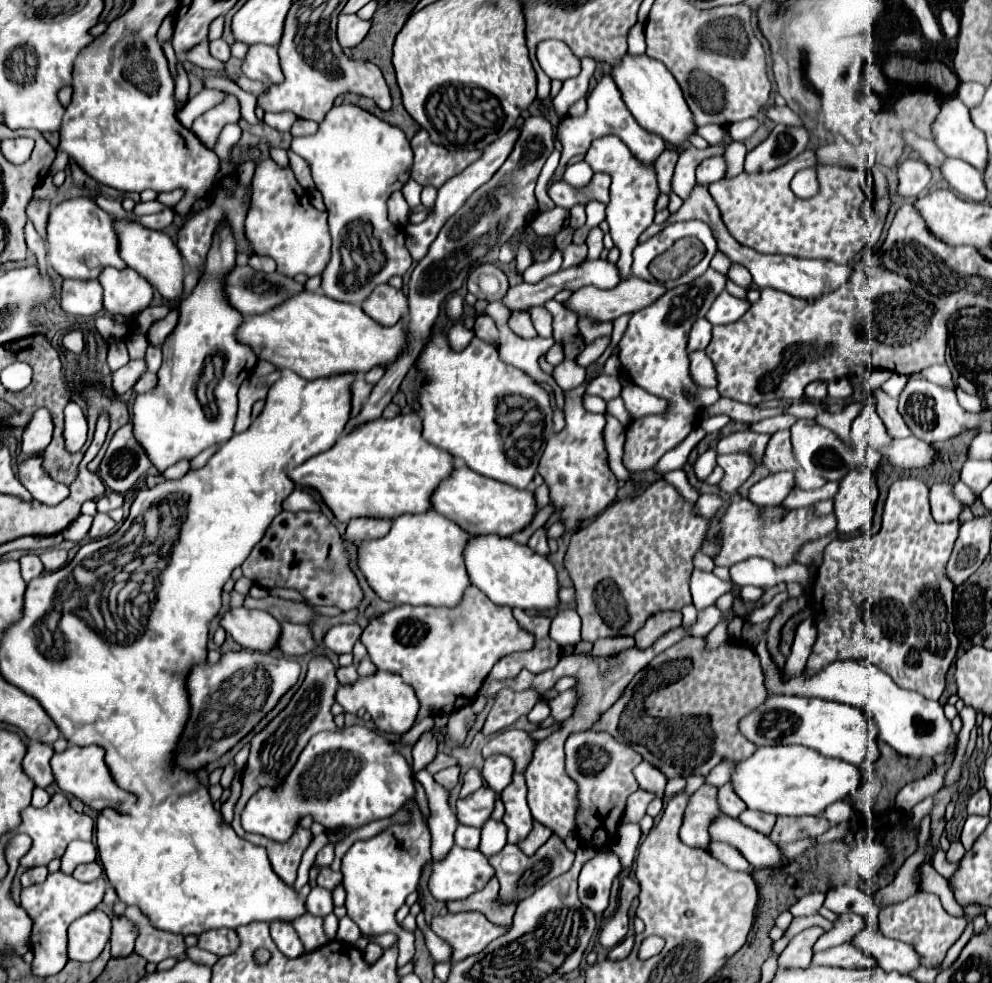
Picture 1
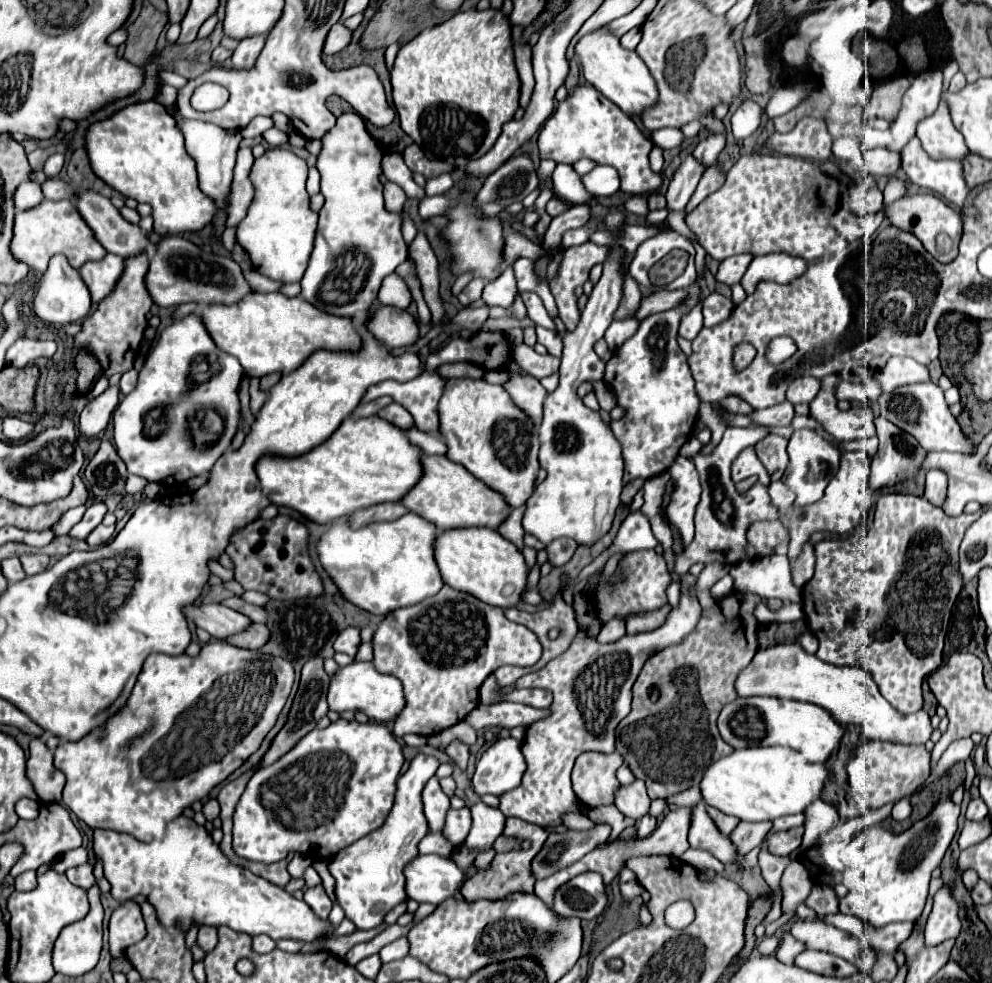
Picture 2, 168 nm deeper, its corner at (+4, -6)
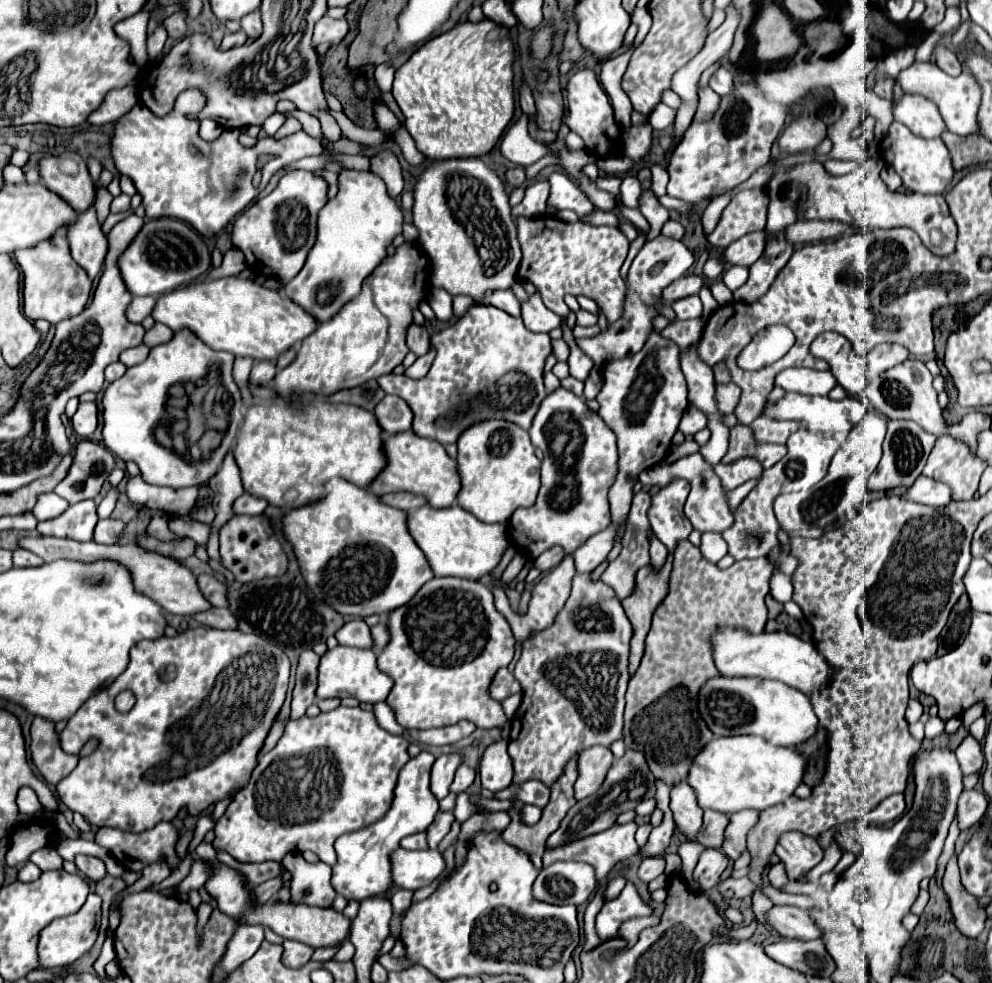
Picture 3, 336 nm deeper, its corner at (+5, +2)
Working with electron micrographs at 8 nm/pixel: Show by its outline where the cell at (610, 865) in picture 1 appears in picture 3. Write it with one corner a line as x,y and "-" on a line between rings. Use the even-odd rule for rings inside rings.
554,862
542,868
532,884
532,896
548,904
582,904
596,888
594,868
586,862

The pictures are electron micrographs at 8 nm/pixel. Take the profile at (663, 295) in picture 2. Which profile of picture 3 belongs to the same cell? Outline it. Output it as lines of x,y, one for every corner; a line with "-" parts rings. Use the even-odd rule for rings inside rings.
688,274
688,276
682,276
678,278
676,282
672,282
666,290
664,290
664,300
666,302
674,302
678,298
686,298
686,296
692,296
692,294
698,294
700,288
704,286
704,278
698,276
698,274

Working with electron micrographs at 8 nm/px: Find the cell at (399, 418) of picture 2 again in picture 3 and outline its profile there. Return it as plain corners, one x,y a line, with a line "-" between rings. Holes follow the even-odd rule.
386,396
374,410
374,416
382,428
384,434
396,434
412,428
412,410
410,406
396,396

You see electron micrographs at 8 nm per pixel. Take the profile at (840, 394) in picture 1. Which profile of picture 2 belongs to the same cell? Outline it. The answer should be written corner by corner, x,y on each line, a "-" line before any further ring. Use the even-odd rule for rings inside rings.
836,374
825,376
821,380
821,392
815,396
811,406
811,416
817,418
823,428
835,436
839,442
851,442
875,436
873,412
869,406
857,406
847,412
837,410
838,400
835,389
839,382

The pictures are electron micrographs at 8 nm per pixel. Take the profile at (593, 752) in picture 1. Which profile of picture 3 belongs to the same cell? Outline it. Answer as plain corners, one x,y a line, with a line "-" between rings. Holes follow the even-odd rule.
592,746
580,752
580,766
578,766
580,774
574,784
576,800
584,800
592,796
602,786
612,762
614,756
608,746

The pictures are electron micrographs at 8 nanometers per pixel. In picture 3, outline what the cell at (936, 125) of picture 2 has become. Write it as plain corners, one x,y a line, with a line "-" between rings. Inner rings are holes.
904,94
894,102
894,120
902,122
912,134
922,138
938,138
944,132
944,120
934,102
918,94

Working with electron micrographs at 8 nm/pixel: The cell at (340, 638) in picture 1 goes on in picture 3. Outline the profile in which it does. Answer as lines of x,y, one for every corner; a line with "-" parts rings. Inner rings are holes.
360,618
346,622
334,636
336,636
338,644
342,644
342,646
370,648
370,650
374,648
374,642
372,642
372,636
370,636
370,628

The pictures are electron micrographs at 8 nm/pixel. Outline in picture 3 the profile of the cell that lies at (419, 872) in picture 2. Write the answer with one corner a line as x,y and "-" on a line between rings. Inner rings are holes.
398,848
392,852
392,884
396,888
406,890
418,890
422,886
428,886
432,880
436,880
444,870
444,858
438,850
404,850

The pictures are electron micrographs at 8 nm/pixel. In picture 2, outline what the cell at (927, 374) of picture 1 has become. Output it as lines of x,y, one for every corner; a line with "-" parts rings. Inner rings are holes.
891,358
887,366
877,374
881,388
885,392
891,392
905,384
917,384
917,382
929,382
929,368
921,366
913,358

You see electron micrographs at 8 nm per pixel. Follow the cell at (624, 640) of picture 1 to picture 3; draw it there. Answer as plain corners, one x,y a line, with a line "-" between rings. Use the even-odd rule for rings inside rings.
642,490
634,496
632,510
626,522
626,532
622,538
622,552
620,556
608,564
608,568
602,574
602,582
606,582
610,588
614,588
616,596
622,600
632,594
634,590
634,576
638,568
650,562
648,556
648,506
652,506
650,492

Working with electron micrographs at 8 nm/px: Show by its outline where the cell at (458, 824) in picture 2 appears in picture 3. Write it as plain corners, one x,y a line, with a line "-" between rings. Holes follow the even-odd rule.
438,812
438,814
436,814
434,822
432,822
432,824
428,826
428,830
426,830
428,848
432,848
432,850
436,850
436,848
438,848
440,840
448,834
448,830
450,830
450,824
452,824
452,822
454,822
452,812

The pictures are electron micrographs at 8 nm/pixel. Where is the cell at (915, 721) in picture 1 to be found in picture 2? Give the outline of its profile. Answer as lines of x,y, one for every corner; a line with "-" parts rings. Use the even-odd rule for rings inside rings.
779,644
757,650
753,662
737,676
739,696
773,696
787,700
801,700
817,704
831,712
837,722
847,726
859,726
867,740
893,742
893,744
925,744
931,734
931,716
925,710
913,714
901,714
893,710
889,702
879,694
879,686
871,674
859,666
833,666
821,662
813,654
805,654
799,644

